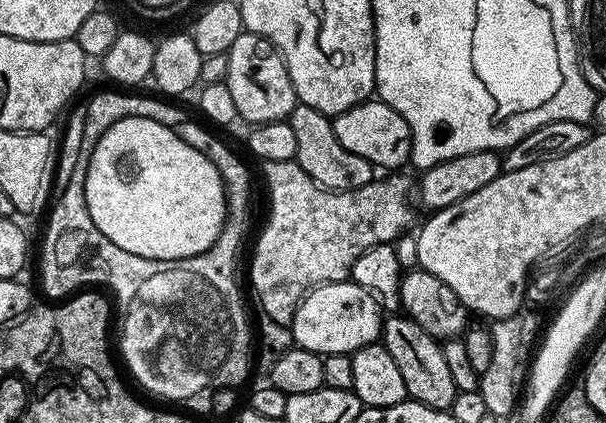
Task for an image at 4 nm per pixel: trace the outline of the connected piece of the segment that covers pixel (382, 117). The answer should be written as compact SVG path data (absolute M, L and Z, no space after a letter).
M379 100L360 102L354 108L335 115L332 127L342 148L354 152L354 156L362 156L373 167L385 166L385 171L392 172L397 168L404 168L400 166L409 165L412 157L412 133L404 117L394 112L390 104Z

